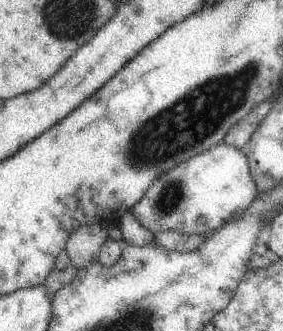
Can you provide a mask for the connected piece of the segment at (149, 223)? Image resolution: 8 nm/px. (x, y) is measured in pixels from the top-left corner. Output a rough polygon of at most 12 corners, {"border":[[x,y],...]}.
{"border":[[222,142],[161,174],[130,212],[153,233],[208,235],[256,200]]}

